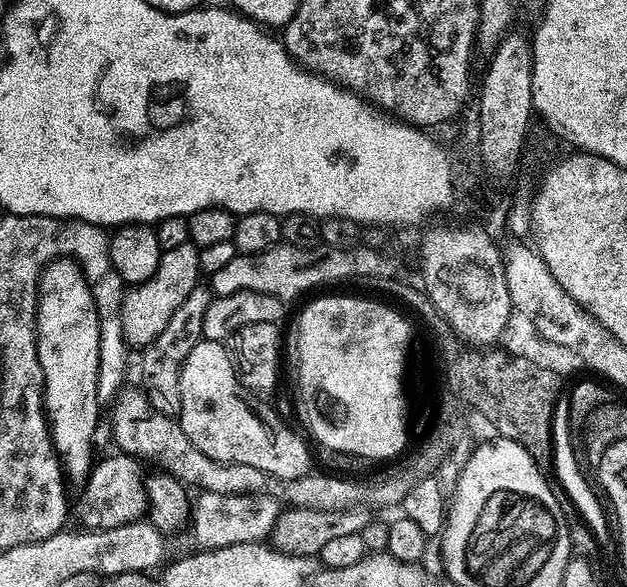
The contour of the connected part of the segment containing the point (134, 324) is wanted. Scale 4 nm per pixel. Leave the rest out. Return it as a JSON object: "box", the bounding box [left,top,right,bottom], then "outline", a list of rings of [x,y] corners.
{"box":[117,241,200,349],"outline":[[[188,241],[185,245],[176,245],[173,250],[175,255],[169,255],[164,251],[160,254],[159,260],[163,262],[163,267],[171,267],[171,271],[175,271],[175,279],[171,279],[171,275],[163,275],[163,279],[159,279],[159,283],[151,283],[151,287],[145,287],[142,283],[128,286],[127,292],[123,295],[123,304],[117,308],[123,326],[124,340],[132,348],[146,349],[150,346],[165,329],[165,325],[169,325],[169,317],[173,317],[171,307],[175,307],[175,303],[180,303],[179,299],[185,301],[183,295],[189,297],[193,289],[200,286],[199,248]]]}

